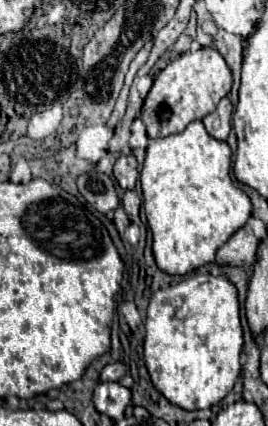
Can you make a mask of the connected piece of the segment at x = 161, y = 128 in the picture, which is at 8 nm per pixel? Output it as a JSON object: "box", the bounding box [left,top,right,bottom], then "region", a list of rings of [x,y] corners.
{"box":[142,49,232,139],"region":[[[216,49],[188,51],[168,63],[154,79],[142,107],[142,121],[150,139],[164,139],[182,133],[188,123],[206,117],[214,111],[218,101],[230,93],[232,73],[224,57]]]}

